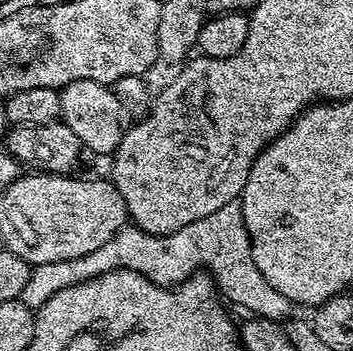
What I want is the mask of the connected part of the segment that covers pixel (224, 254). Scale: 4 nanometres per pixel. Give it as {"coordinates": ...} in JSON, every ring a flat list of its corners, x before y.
{"coordinates":[[238,202,221,206,221,210,213,210,213,214,197,218,197,222,189,222,189,226,181,226,181,230,168,236,154,236,140,228,125,226,113,234,105,246,98,247,91,254,65,262,34,265,18,300,27,308,37,310,50,296,57,294,57,290,65,290,65,286,92,280,118,268,133,270,154,284,164,286,178,286,196,270,202,270,211,277,224,301,232,300,252,317,283,322,286,321,287,311,293,308,285,294,277,294,277,290,265,282,261,270,257,270,251,257,251,239,245,230,245,218]]}

